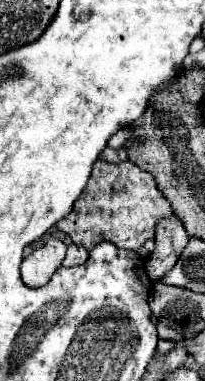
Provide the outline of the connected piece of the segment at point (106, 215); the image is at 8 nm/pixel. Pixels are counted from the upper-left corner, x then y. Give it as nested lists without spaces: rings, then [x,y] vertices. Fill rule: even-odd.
[[[97,159],[89,187],[83,197],[75,203],[73,211],[57,223],[57,229],[73,239],[75,245],[91,251],[101,241],[111,241],[119,249],[139,249],[147,239],[155,237],[155,225],[163,217],[173,215],[173,207],[157,187],[149,171],[139,169],[131,161],[119,165]],[[85,213],[85,215],[81,215]]]

